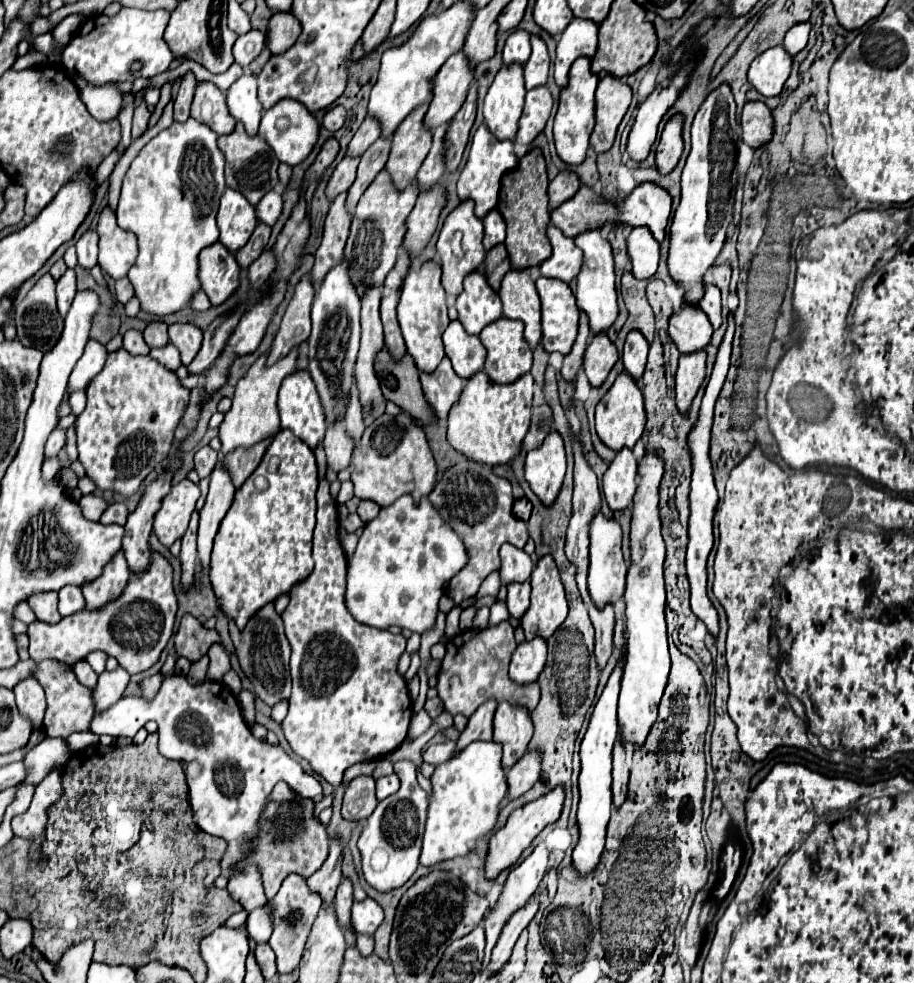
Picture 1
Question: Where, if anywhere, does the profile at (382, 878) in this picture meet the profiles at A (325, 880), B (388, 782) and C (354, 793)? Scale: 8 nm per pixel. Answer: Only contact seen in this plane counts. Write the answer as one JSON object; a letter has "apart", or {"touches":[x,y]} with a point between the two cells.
{"A":"apart","B":{"touches":[394,791]},"C":{"touches":[371,812]}}

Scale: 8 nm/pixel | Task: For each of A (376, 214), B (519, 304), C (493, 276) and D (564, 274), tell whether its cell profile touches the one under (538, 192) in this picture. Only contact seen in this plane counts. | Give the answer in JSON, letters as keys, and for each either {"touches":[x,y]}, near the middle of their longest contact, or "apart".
{"A":"apart","B":{"touches":[522,269]},"C":{"touches":[508,254]},"D":{"touches":[549,243]}}

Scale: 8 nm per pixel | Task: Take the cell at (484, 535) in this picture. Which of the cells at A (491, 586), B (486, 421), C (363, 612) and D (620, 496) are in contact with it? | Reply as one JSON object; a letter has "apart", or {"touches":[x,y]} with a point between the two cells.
{"A":{"touches":[483,580]},"B":{"touches":[478,461]},"C":{"touches":[454,534]},"D":"apart"}

